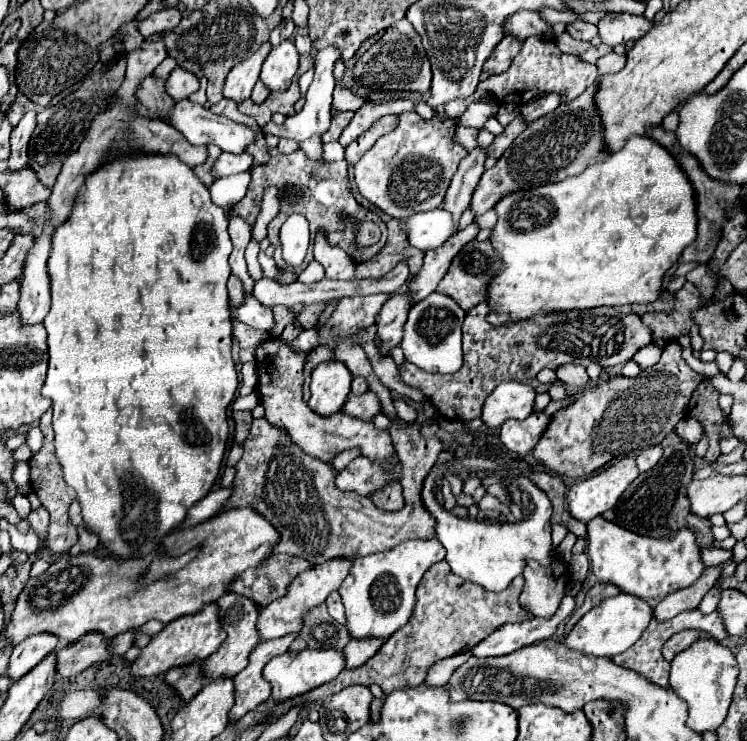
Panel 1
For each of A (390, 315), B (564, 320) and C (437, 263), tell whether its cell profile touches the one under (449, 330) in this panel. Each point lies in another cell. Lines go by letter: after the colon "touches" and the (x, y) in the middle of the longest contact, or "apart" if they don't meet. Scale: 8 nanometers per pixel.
A: touches (404, 323)
B: touches (462, 355)
C: touches (425, 297)

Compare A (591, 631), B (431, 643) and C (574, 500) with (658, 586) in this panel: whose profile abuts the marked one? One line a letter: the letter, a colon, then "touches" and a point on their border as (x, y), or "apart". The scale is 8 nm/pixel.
A: touches (632, 594)
B: apart
C: touches (593, 518)

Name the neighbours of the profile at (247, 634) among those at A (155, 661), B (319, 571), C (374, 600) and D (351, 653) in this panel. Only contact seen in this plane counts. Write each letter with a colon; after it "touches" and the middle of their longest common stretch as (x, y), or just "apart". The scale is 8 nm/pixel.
A: touches (221, 628)
B: touches (256, 625)
C: apart
D: apart

